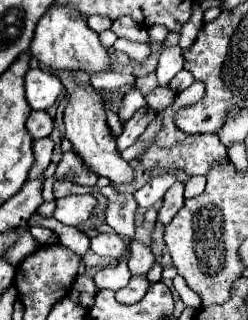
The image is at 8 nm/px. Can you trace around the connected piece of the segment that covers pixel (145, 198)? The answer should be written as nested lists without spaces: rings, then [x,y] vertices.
[[[162,173],[162,175],[156,175],[154,179],[150,179],[142,189],[138,189],[134,193],[136,201],[140,207],[146,207],[150,209],[156,201],[160,201],[164,197],[164,193],[176,183],[176,177],[170,175],[170,173]]]

